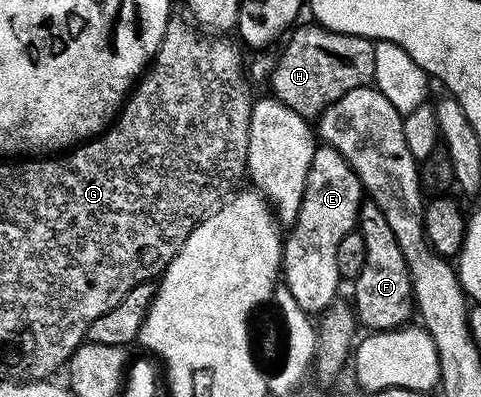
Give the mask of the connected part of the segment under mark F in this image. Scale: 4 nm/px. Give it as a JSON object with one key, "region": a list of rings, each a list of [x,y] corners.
{"region":[[[364,203],[359,206],[357,231],[361,239],[365,239],[365,263],[361,263],[361,271],[354,274],[355,301],[353,308],[360,326],[364,330],[389,330],[405,326],[413,317],[413,298],[411,296],[411,276],[407,264],[403,261],[401,247],[397,247],[397,239],[393,239],[393,231],[389,231],[389,223],[385,223],[385,215],[376,205]]]}

